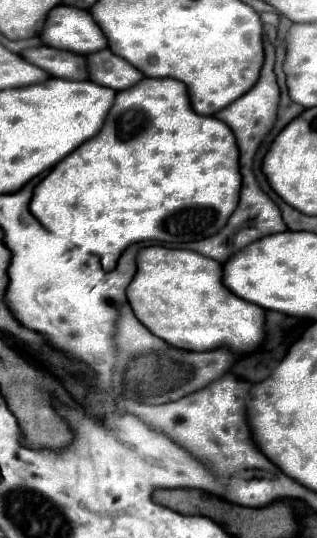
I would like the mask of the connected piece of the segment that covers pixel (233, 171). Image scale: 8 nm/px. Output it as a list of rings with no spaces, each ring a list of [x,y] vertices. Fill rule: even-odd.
[[[142,78],[138,84],[116,92],[114,106],[110,108],[110,114],[106,116],[106,122],[104,122],[102,130],[94,138],[90,138],[90,142],[84,142],[82,146],[78,146],[78,150],[68,154],[68,158],[58,162],[58,166],[54,166],[54,170],[50,170],[48,176],[34,188],[34,196],[32,196],[32,202],[30,202],[30,212],[52,234],[68,240],[72,246],[78,246],[78,248],[84,248],[90,254],[96,254],[102,262],[102,268],[106,272],[110,272],[110,270],[116,268],[116,260],[120,258],[120,254],[130,244],[144,242],[144,240],[176,244],[176,242],[202,240],[202,238],[208,238],[208,236],[216,234],[228,222],[228,218],[232,216],[232,212],[238,206],[240,182],[242,182],[242,176],[240,176],[240,168],[238,168],[238,146],[234,142],[232,130],[222,120],[218,120],[214,116],[196,114],[190,108],[186,86],[182,86],[182,82],[178,82],[174,78]]]

